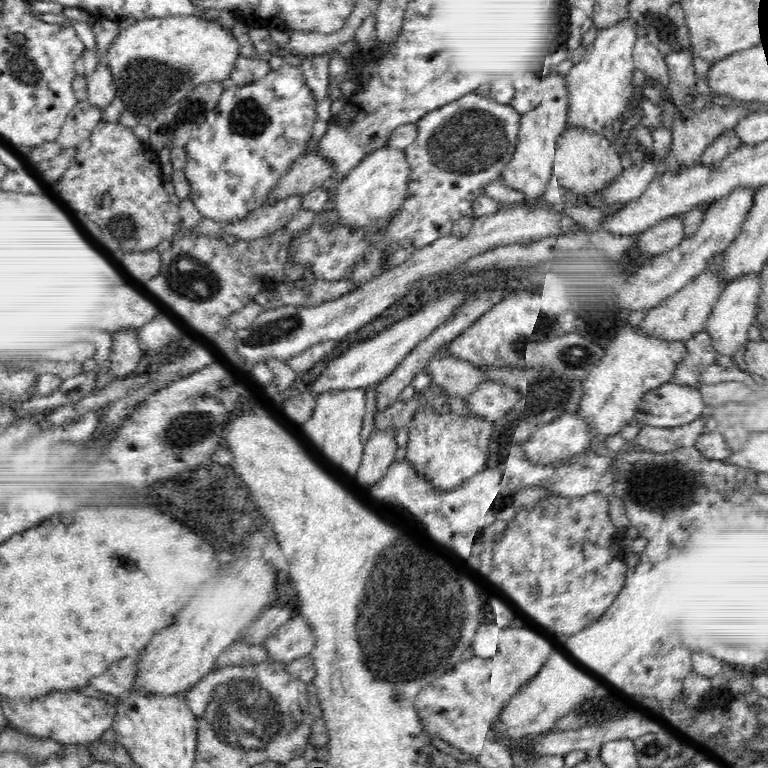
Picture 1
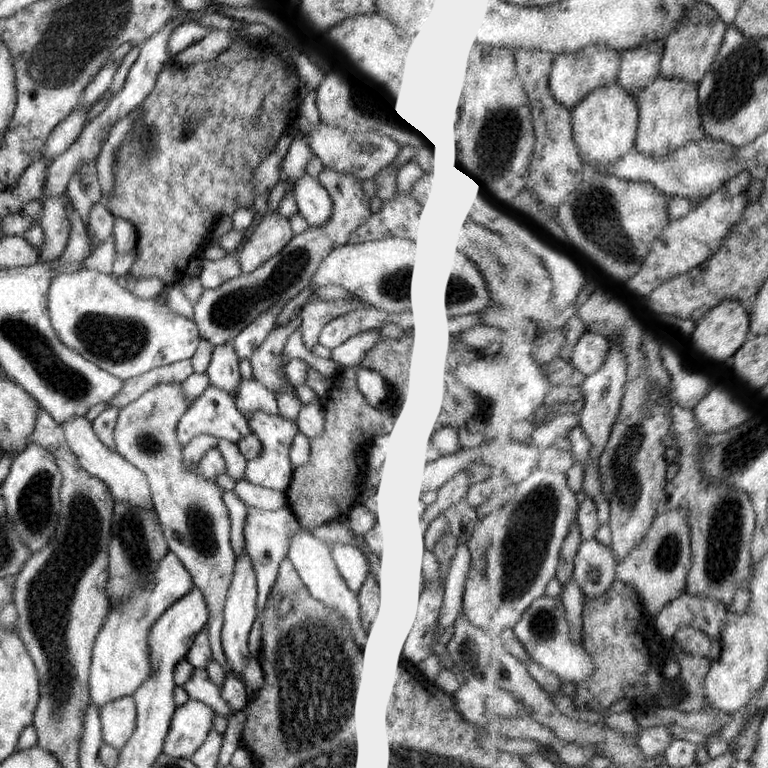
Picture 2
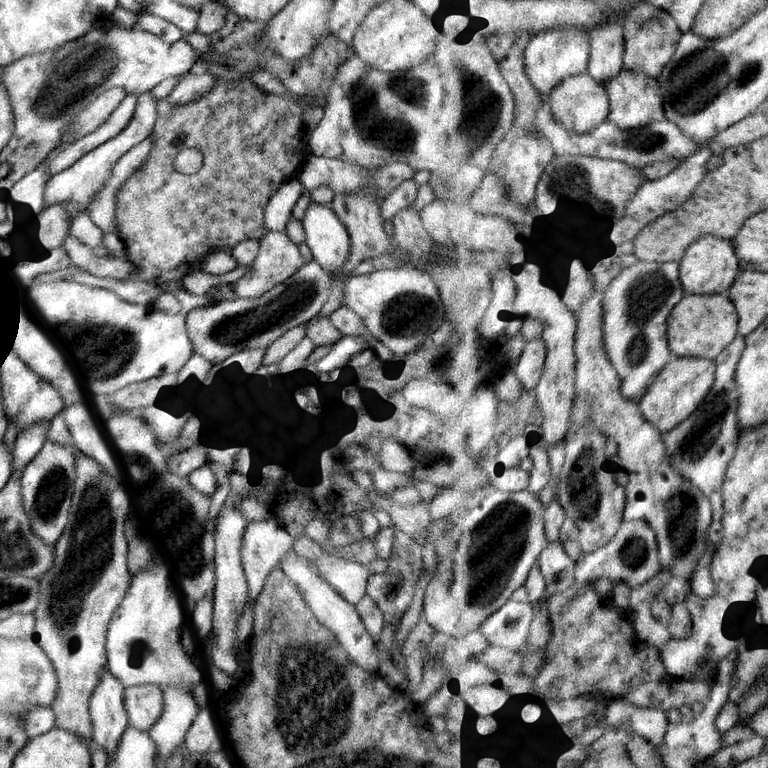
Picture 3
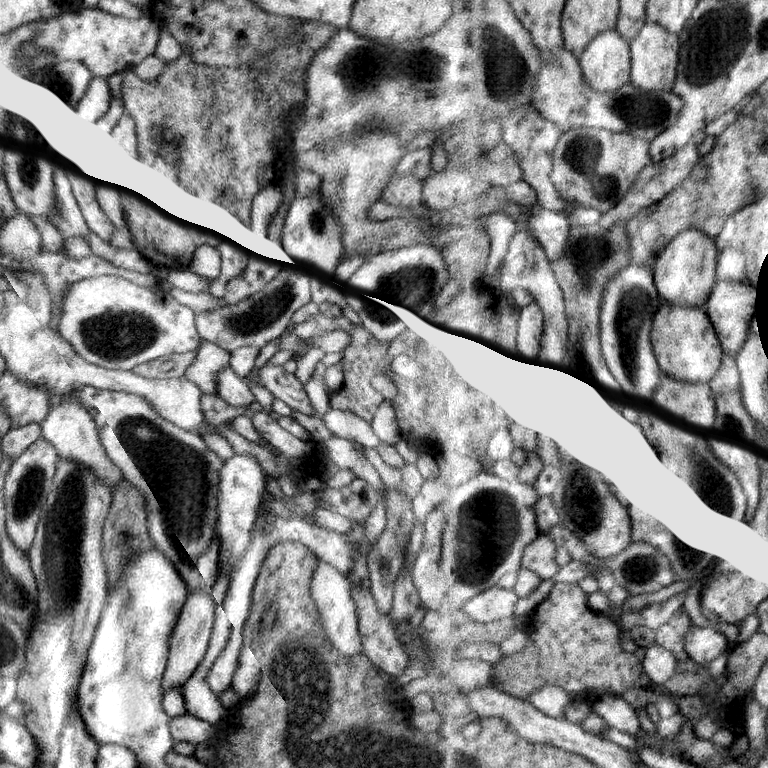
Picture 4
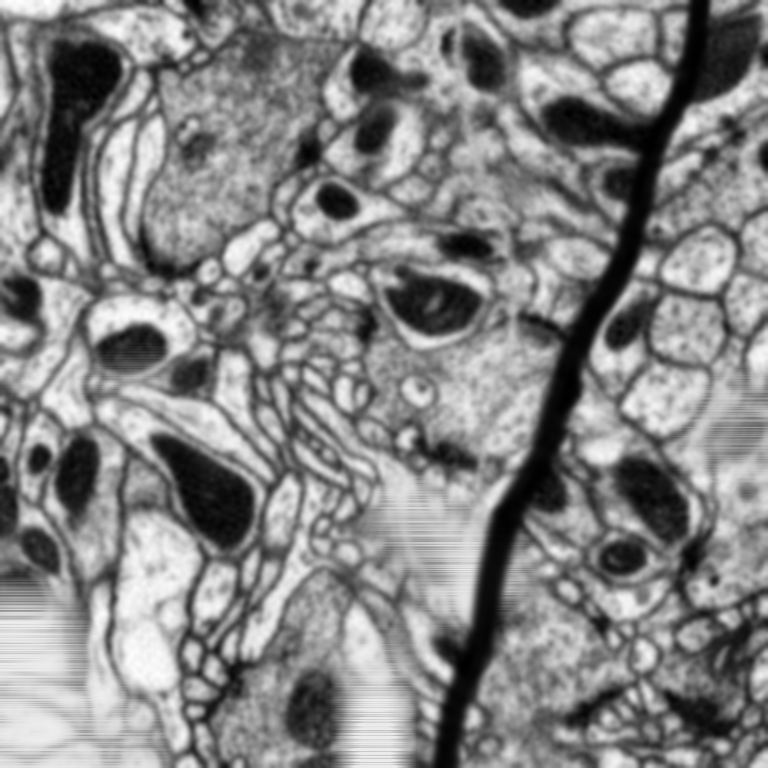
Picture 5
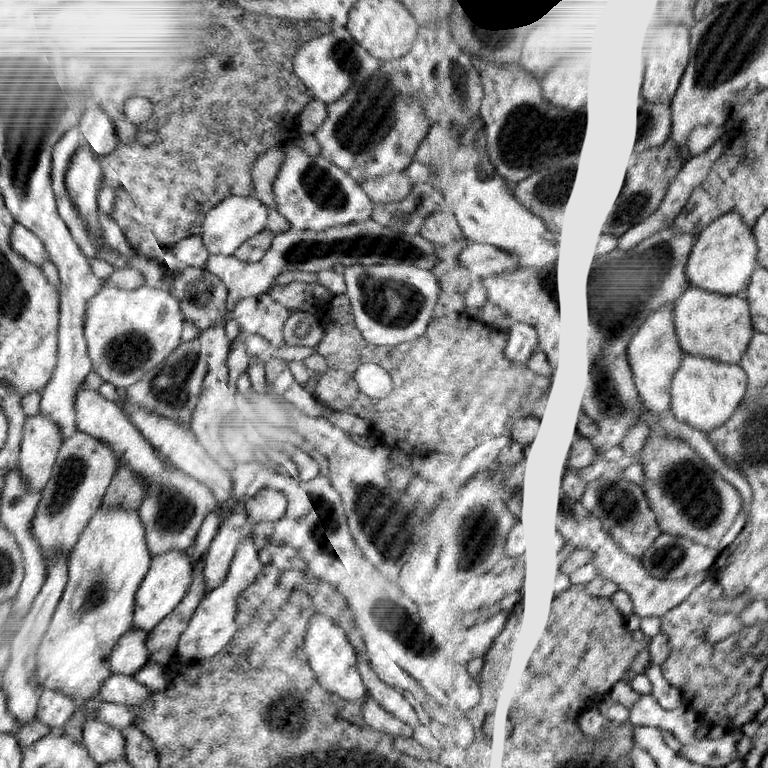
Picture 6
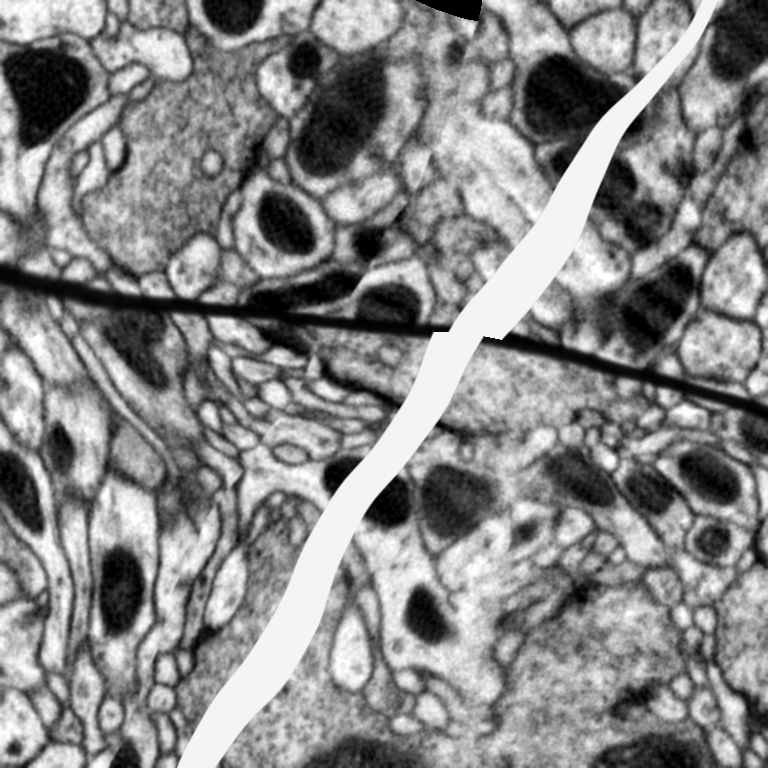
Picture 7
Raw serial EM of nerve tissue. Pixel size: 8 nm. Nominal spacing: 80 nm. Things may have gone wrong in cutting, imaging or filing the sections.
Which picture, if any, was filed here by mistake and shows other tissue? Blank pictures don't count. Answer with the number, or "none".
1

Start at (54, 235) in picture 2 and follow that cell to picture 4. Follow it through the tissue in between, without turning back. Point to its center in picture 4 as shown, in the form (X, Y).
(70, 222)

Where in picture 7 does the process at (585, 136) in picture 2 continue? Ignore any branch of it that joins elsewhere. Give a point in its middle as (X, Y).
(608, 42)

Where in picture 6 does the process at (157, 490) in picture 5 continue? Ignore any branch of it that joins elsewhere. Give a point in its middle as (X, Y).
(124, 491)

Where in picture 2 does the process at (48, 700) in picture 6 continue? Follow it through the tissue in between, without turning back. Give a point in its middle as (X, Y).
(117, 721)

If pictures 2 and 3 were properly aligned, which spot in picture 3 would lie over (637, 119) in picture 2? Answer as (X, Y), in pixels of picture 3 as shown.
(608, 111)

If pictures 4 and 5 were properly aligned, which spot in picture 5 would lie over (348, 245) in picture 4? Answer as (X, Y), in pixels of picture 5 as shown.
(369, 233)

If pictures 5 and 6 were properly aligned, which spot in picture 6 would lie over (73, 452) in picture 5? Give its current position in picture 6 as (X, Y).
(65, 476)

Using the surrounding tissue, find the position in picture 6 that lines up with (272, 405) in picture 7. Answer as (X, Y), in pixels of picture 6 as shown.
(268, 390)

